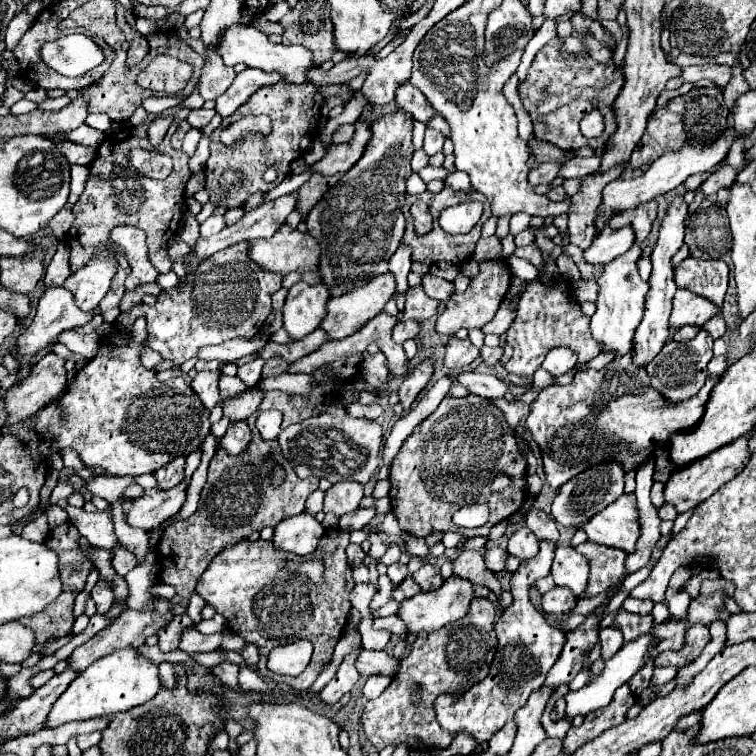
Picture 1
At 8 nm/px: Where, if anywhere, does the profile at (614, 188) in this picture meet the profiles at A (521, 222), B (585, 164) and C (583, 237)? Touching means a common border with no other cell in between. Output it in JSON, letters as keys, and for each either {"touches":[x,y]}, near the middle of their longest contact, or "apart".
{"A":"apart","B":"apart","C":{"touches":[603,189]}}

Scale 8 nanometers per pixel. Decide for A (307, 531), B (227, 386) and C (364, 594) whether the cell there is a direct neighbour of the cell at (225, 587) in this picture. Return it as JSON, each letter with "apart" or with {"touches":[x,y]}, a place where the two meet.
{"A":{"touches":[274,546]},"B":"apart","C":{"touches":[349,595]}}

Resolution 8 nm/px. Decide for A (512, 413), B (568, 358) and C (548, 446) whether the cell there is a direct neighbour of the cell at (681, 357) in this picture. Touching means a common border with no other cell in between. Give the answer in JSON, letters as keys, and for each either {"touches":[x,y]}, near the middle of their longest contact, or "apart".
{"A":"apart","B":"apart","C":{"touches":[663,394]}}

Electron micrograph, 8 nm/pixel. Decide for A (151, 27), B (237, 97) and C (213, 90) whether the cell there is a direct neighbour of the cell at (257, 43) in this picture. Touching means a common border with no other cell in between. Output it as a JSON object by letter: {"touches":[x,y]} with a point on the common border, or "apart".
{"A":"apart","B":{"touches":[267,71]},"C":{"touches":[221,59]}}

